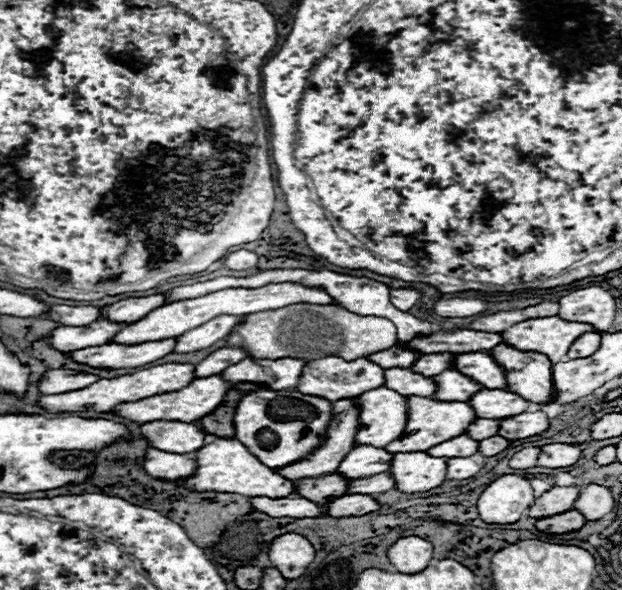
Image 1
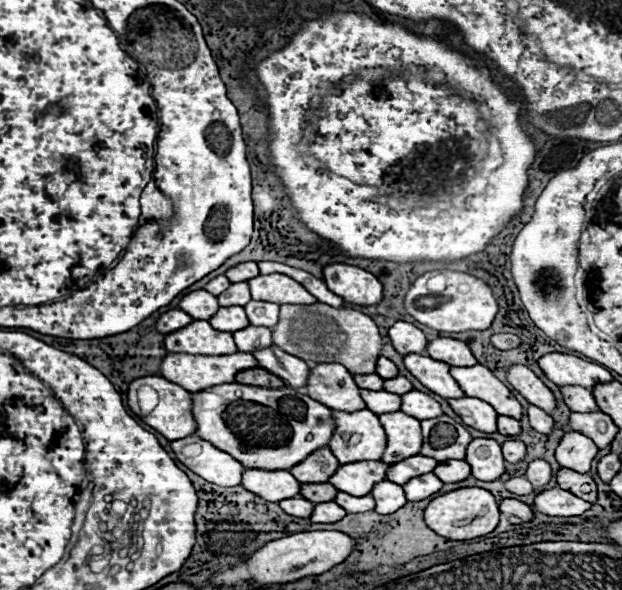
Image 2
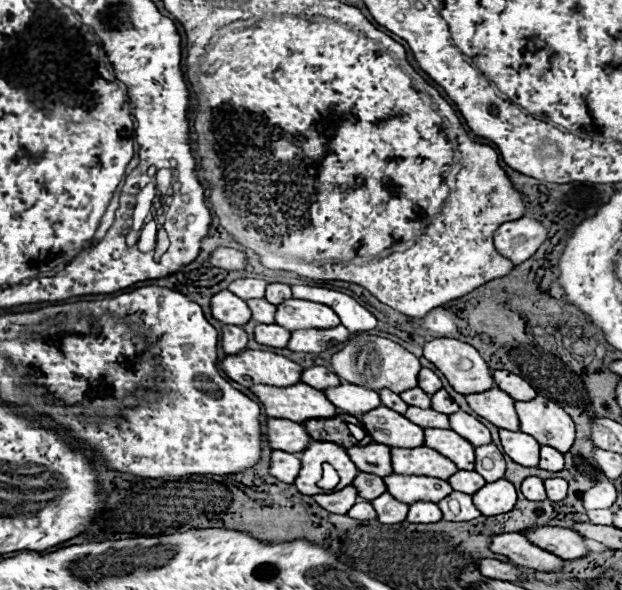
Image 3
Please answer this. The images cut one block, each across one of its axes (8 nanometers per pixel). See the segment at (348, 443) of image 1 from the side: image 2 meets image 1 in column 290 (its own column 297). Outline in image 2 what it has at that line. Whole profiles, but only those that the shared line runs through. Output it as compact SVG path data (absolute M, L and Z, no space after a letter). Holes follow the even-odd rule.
M318 448L318 452L312 452L302 460L302 464L296 464L290 468L290 474L298 482L328 482L328 478L338 470L338 460L330 452L330 448Z

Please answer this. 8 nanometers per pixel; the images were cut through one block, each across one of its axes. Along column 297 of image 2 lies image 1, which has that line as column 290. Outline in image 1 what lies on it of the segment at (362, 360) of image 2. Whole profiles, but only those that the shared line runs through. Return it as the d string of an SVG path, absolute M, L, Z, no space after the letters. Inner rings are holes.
M290 304L274 312L256 312L236 332L244 336L244 348L248 348L250 356L268 356L272 360L276 356L300 356L306 360L344 356L344 360L356 360L356 356L370 356L398 342L396 326L386 318L360 316L342 306L310 306L316 304Z

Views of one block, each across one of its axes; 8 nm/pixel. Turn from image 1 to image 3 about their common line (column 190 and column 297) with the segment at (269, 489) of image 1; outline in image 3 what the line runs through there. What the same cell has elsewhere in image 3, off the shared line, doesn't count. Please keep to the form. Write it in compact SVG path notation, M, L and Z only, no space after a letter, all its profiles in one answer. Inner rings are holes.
M310 442L306 446L306 450L300 456L302 468L300 474L296 478L296 488L306 494L306 496L314 496L318 492L324 492L322 488L316 486L316 482L322 478L322 464L328 462L330 466L336 468L336 472L340 474L340 482L338 488L344 488L346 484L350 484L354 480L354 476L358 474L354 462L348 458L346 450L338 444L332 442Z

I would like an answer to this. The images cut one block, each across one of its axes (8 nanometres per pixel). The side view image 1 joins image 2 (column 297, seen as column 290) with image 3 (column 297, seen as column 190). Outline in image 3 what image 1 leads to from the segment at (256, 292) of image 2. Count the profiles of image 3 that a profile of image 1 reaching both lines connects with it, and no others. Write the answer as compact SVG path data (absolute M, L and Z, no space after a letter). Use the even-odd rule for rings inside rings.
M290 298L276 306L276 324L282 324L288 330L300 330L300 328L332 328L340 324L340 320L326 304Z

